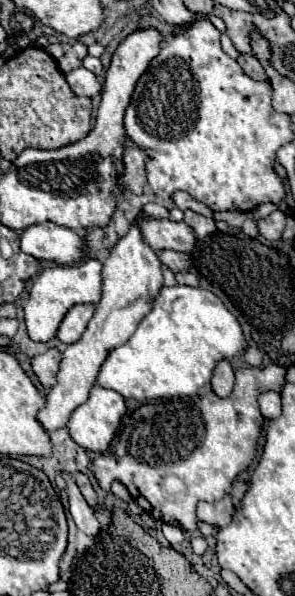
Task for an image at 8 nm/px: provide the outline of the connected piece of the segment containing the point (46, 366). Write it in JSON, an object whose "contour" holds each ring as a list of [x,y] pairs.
{"contour":[[[55,348],[31,358],[31,368],[33,368],[37,380],[41,382],[41,386],[49,388],[55,384],[55,372],[59,368],[59,358],[61,358],[61,354]]]}

